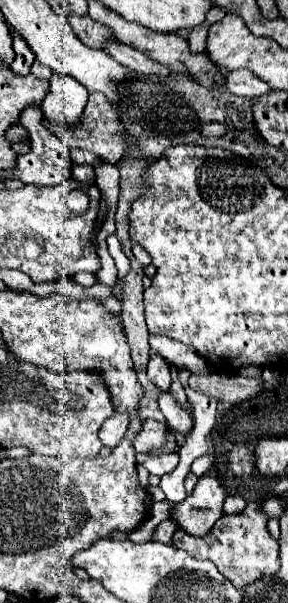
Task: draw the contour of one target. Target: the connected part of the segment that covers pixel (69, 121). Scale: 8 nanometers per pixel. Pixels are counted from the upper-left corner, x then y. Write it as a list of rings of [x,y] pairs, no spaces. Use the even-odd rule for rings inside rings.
[[[55,73],[51,77],[49,93],[41,101],[41,111],[51,123],[75,127],[81,123],[87,99],[89,91],[85,91],[85,87],[77,79]]]

